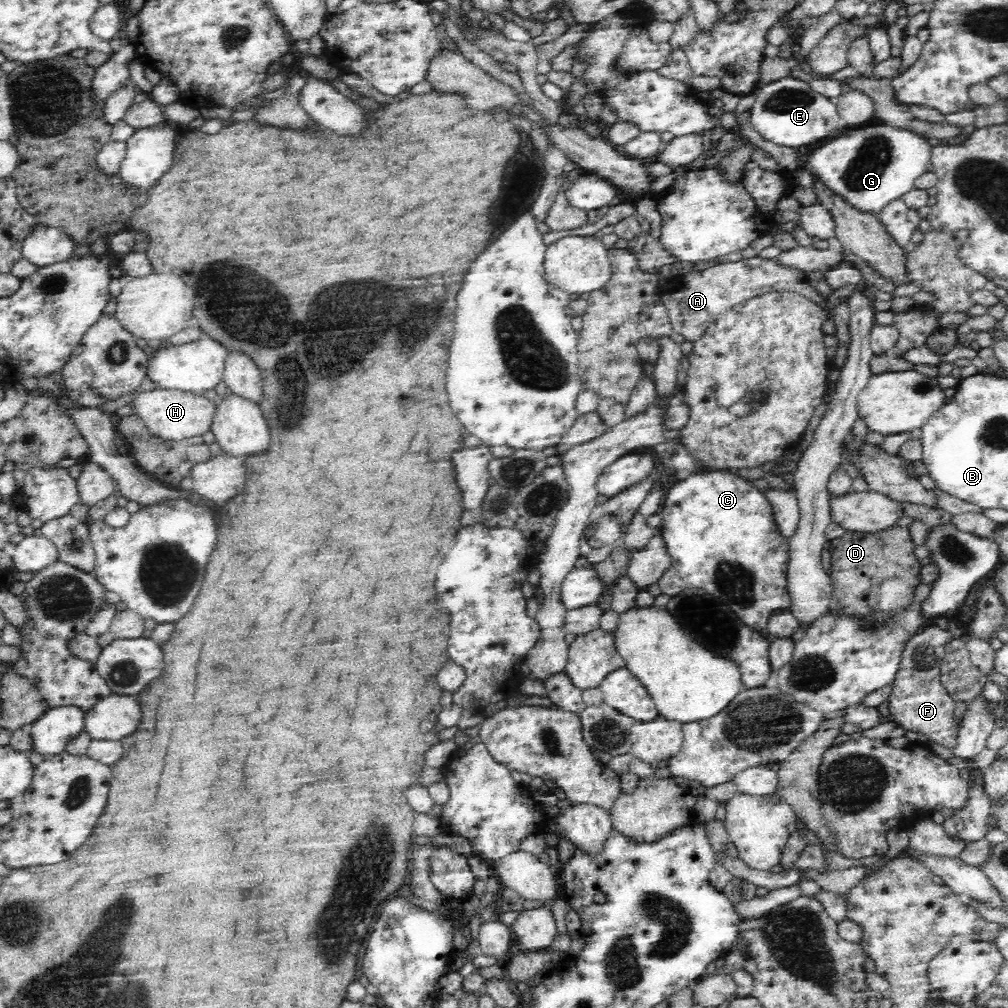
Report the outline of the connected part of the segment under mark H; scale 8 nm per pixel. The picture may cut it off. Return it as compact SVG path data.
M169 388L140 391L130 404L132 404L136 416L142 419L148 430L154 436L164 440L182 440L203 435L211 430L212 414L215 410L215 400L208 399L202 393L170 390Z

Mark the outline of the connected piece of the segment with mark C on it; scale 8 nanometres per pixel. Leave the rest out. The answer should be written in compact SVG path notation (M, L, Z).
M710 469L690 474L668 490L658 512L662 516L659 529L663 543L672 560L672 566L657 582L661 594L672 598L690 588L706 590L712 597L725 603L744 624L761 632L766 629L772 613L790 608L787 590L789 542L779 535L769 497L748 479L730 470Z

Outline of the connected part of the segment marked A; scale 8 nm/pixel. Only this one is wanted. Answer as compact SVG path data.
M759 255L743 258L737 262L723 262L721 264L700 271L693 270L683 274L682 286L675 291L662 294L661 299L666 304L668 316L672 323L673 333L682 335L686 341L698 340L707 330L708 322L714 316L726 312L750 297L762 296L767 292L797 292L810 300L824 300L816 287L809 283L808 274L800 268L790 268L780 260L764 259Z

